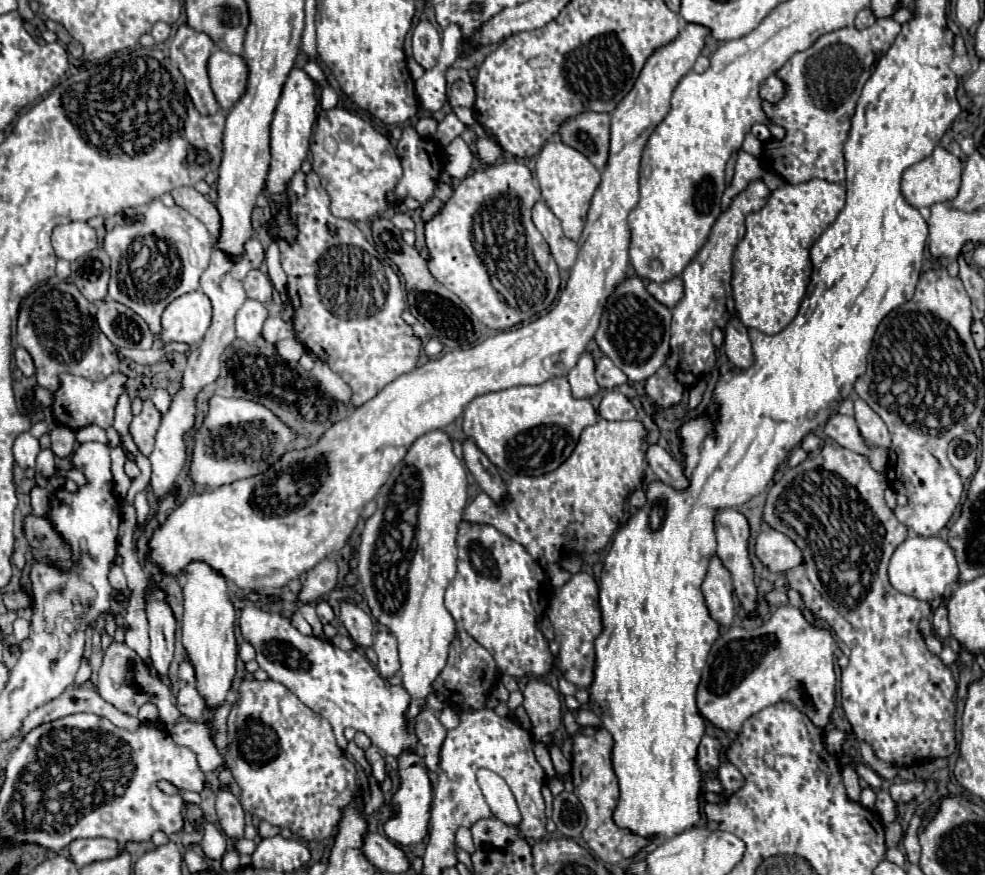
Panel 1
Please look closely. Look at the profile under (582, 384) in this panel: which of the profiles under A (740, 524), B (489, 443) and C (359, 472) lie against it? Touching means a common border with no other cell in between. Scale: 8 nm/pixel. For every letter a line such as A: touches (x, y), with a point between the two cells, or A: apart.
A: apart
B: touches (571, 391)
C: touches (575, 363)

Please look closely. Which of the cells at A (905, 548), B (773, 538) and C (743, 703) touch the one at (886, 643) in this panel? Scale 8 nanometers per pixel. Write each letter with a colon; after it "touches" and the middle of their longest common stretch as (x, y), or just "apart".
A: touches (891, 583)
B: touches (793, 542)
C: touches (830, 631)

